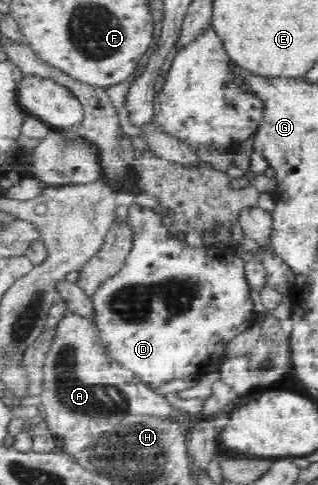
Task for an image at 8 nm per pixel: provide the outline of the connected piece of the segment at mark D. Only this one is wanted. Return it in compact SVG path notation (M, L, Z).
M130 204L128 214L129 222L133 222L136 226L135 234L133 234L133 248L126 258L123 268L121 268L115 276L109 277L103 282L97 292L95 292L95 295L91 297L93 305L95 306L95 324L99 328L100 338L102 339L103 345L107 346L111 359L115 359L120 364L123 364L128 370L137 374L152 387L161 386L161 384L171 382L172 380L183 379L189 376L195 380L199 380L204 375L217 370L224 361L225 350L229 342L256 323L257 314L253 311L254 306L252 298L250 297L252 289L249 287L249 279L246 277L245 260L237 254L236 247L219 242L216 245L204 243L201 248L195 248L195 246L189 246L185 238L181 240L181 238L177 236L171 236L169 227L163 226L161 223L161 218L164 214L156 208Z

